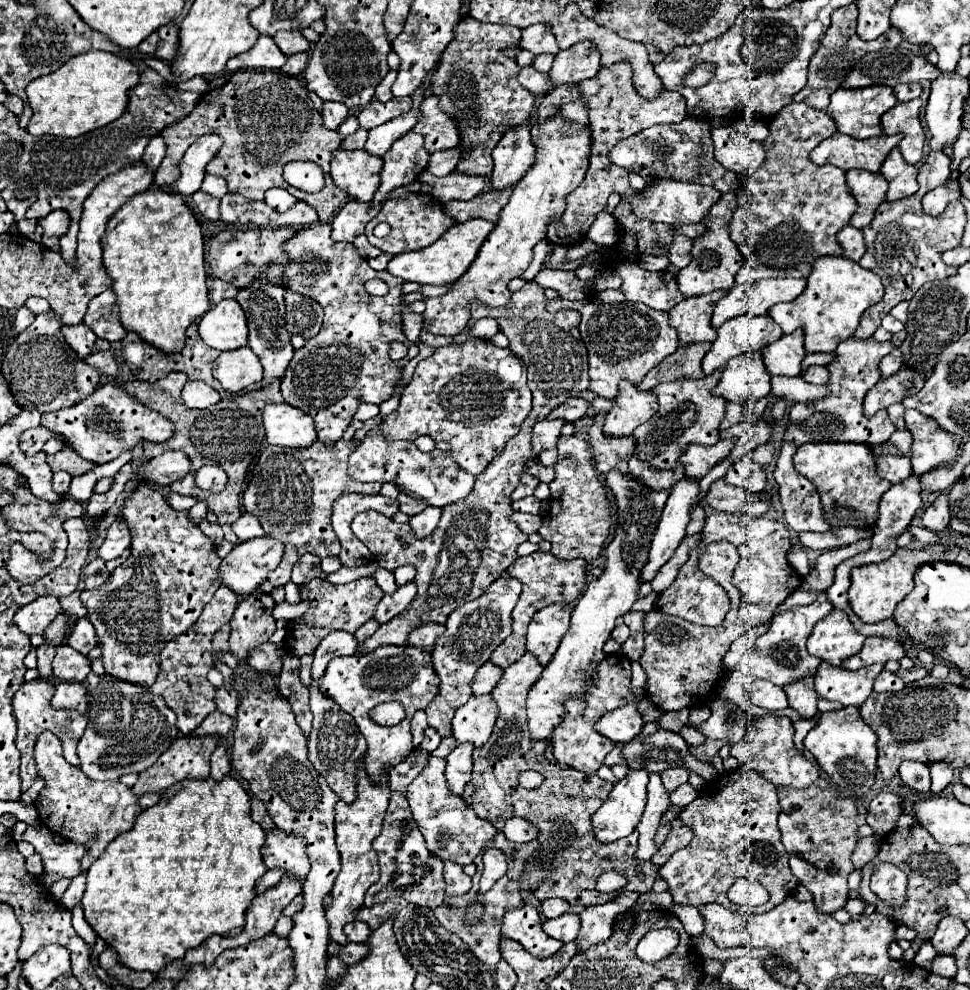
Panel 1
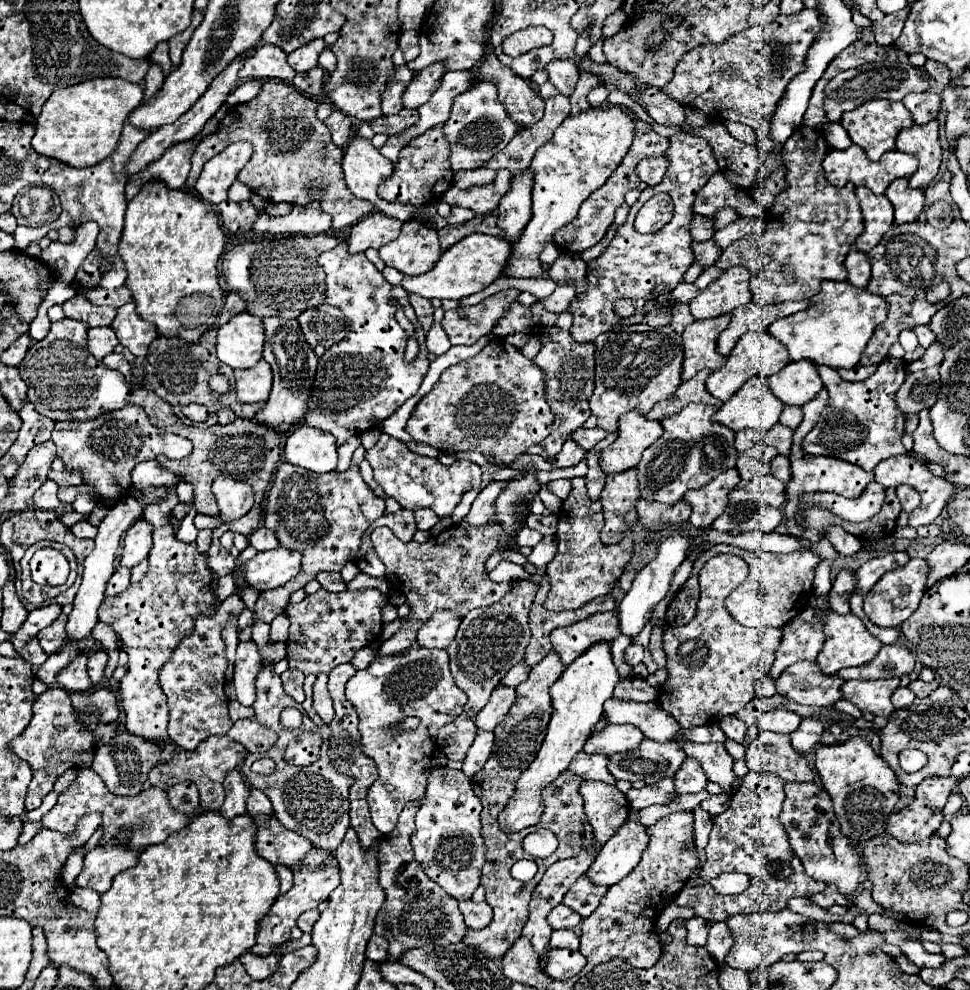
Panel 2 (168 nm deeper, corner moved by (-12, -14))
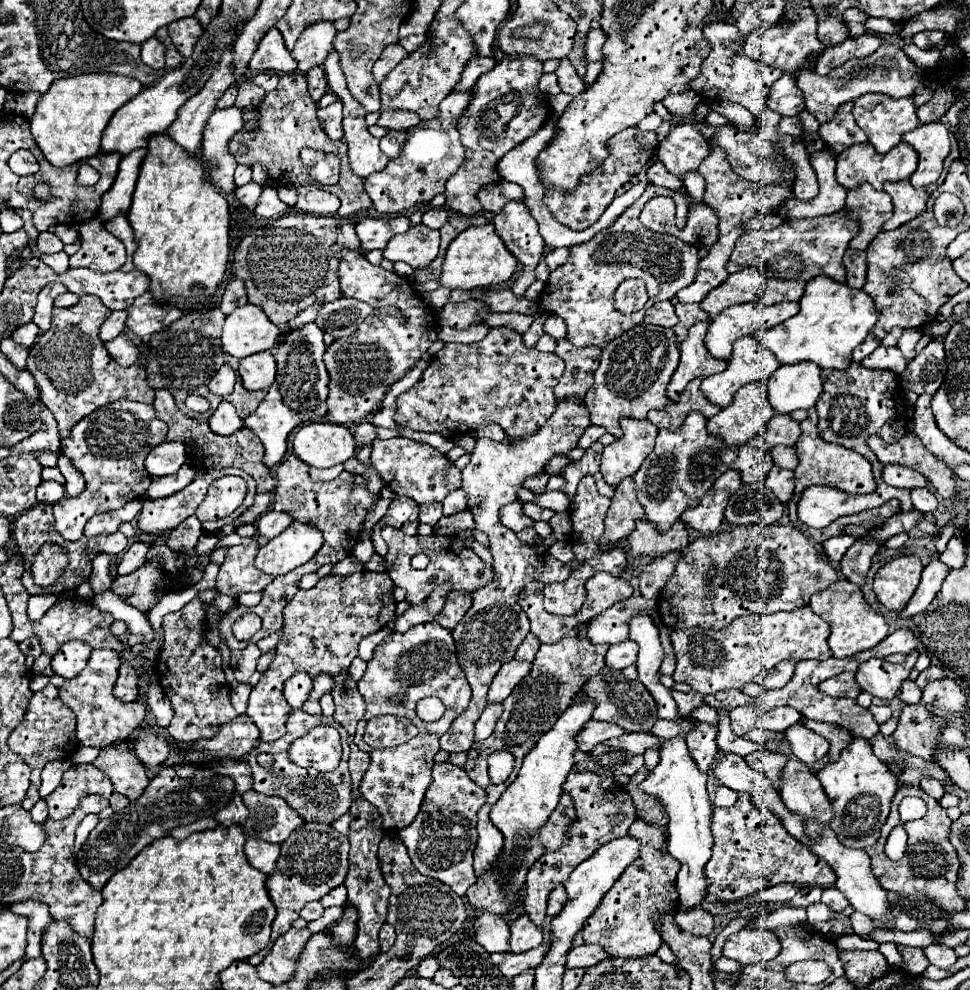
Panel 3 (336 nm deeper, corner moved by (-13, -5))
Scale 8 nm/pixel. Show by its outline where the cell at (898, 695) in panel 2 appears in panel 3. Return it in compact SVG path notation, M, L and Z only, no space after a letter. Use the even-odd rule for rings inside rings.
M907 679L907 681L901 685L897 697L899 697L903 703L907 703L907 705L917 705L917 703L921 701L921 689L915 685L915 681Z

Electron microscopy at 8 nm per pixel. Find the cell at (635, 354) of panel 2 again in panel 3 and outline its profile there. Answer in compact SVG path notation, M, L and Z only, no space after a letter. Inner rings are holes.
M637 325L621 337L613 339L605 349L595 371L595 383L585 395L585 407L591 413L593 425L603 425L617 439L623 435L619 419L645 419L651 409L665 407L667 383L679 365L679 347L671 329L657 325Z

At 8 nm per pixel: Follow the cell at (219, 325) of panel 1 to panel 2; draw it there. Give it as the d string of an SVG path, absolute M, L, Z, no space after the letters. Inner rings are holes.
M240 312L224 326L218 326L218 358L230 368L250 368L262 358L262 320L250 312Z

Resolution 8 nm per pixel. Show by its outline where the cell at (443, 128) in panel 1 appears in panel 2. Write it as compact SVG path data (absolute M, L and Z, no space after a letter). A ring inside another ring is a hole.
M476 82L470 90L462 92L462 96L454 98L450 118L444 124L444 136L450 144L452 170L478 168L478 164L500 152L518 130L518 124L506 116L504 106L498 102L496 86L490 82Z

